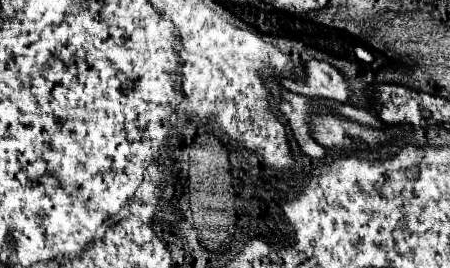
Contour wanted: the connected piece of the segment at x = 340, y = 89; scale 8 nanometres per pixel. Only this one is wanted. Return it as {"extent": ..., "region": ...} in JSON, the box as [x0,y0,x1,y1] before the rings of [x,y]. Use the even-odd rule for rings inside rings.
{"extent":[281,59,351,103],"region":[[[311,59],[307,61],[305,69],[307,69],[305,81],[281,79],[281,85],[293,93],[313,99],[333,99],[339,103],[347,103],[351,99],[349,79],[329,63]]]}

